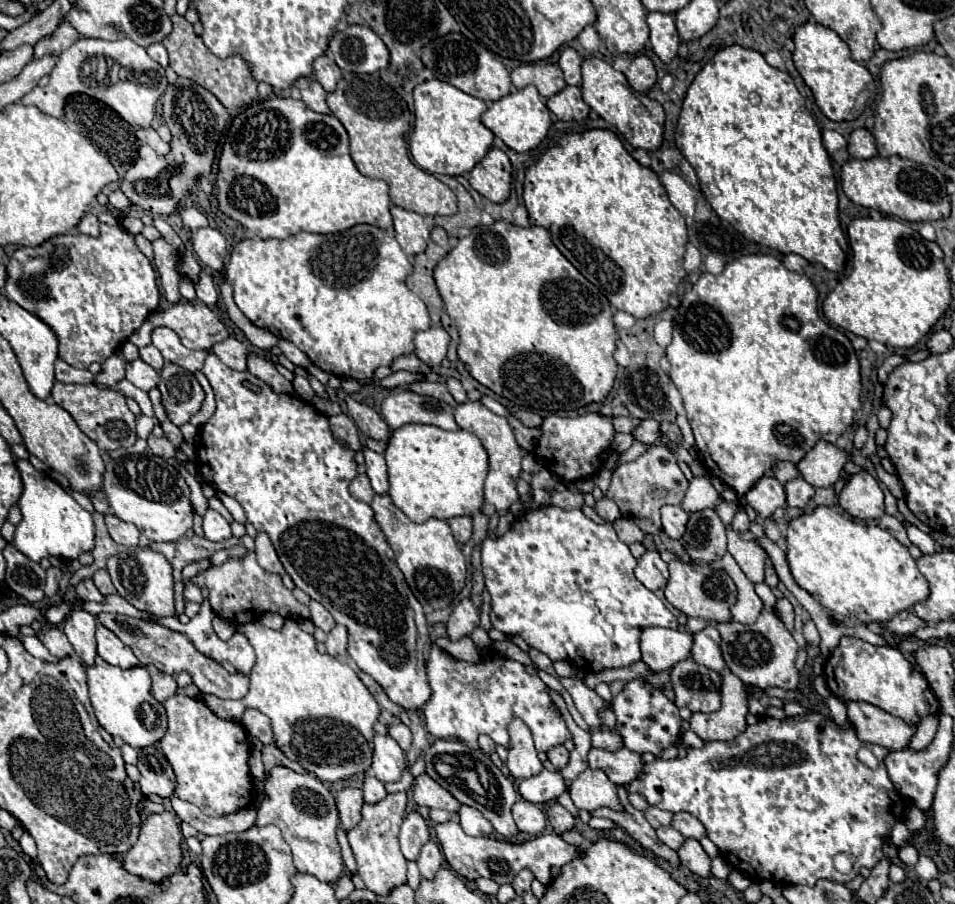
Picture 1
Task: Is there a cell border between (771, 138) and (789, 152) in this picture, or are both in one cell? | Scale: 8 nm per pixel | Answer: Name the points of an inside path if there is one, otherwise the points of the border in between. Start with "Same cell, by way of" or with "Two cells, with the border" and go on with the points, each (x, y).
Same cell, by way of (779, 145)

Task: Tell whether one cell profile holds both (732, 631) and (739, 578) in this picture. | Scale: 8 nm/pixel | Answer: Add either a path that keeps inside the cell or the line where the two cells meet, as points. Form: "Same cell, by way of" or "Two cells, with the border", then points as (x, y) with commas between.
Two cells, with the border (733, 621), (746, 625), (753, 624), (763, 611), (763, 602), (761, 602), (761, 599), (755, 592), (754, 583)

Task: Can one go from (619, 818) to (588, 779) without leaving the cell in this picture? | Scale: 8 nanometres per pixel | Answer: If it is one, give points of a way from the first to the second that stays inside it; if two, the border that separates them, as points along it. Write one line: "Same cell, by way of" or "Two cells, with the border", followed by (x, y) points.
Two cells, with the border (591, 813), (604, 807), (617, 812), (624, 812), (624, 806), (621, 804), (620, 796), (618, 795), (618, 785)

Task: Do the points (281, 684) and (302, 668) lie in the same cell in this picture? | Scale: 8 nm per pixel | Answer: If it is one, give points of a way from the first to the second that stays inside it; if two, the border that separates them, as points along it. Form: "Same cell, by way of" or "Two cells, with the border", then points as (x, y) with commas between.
Same cell, by way of (294, 682)

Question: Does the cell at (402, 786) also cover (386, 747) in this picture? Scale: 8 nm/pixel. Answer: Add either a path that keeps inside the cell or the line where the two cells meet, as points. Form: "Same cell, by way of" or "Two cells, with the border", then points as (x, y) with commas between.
Two cells, with the border (385, 784), (398, 782), (401, 779), (401, 776), (404, 774), (404, 771), (409, 767)

